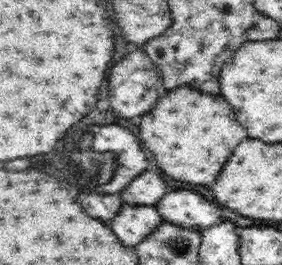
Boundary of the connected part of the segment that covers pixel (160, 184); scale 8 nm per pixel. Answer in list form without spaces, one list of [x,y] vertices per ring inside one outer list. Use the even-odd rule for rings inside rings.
[[[143,171],[120,194],[124,204],[156,206],[166,193],[166,185],[156,171]]]

